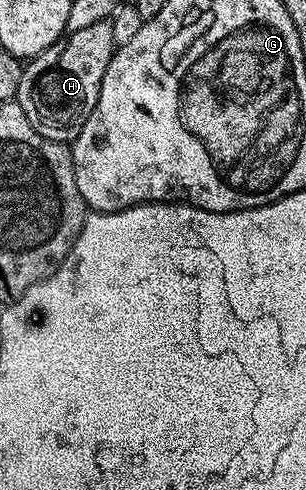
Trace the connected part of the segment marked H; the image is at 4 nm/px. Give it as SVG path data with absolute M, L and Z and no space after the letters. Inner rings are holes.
M106 21L70 32L62 41L54 43L52 47L42 51L40 55L35 56L24 66L17 101L21 105L25 117L29 117L33 129L37 129L37 133L41 133L41 137L45 137L49 141L70 144L79 136L85 121L89 121L89 117L97 105L105 69L109 69L109 61L114 57L116 50L113 29L110 22Z

